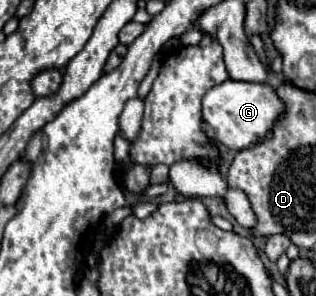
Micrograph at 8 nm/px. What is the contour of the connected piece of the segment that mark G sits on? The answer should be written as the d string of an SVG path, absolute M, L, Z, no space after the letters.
M228 79L212 87L202 99L202 119L212 127L214 139L234 151L246 149L258 139L266 137L282 109L282 101L276 97L268 83L244 83Z

